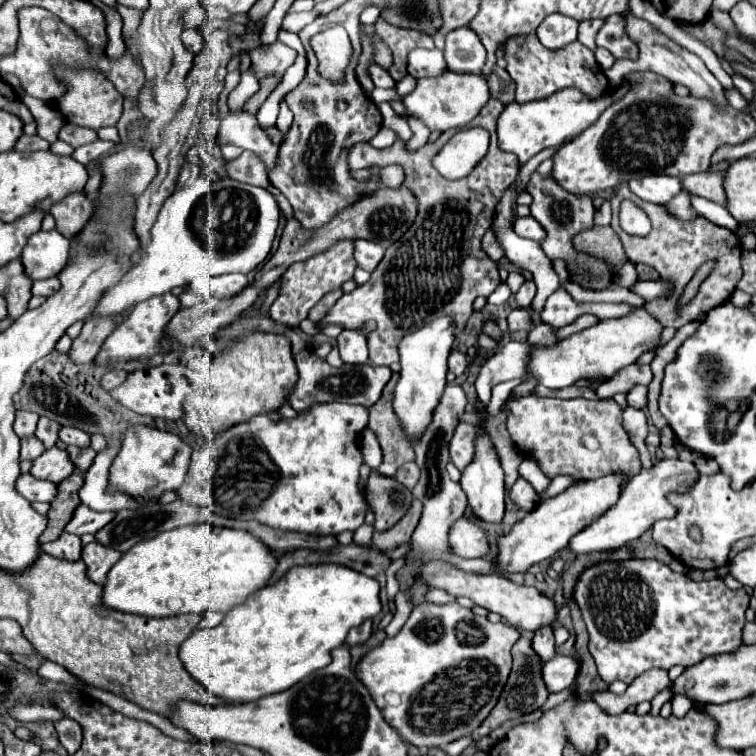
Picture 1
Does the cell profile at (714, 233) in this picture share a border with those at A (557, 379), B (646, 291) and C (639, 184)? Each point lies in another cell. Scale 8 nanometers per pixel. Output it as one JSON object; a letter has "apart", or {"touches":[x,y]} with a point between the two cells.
{"A":{"touches":[653,316]},"B":{"touches":[663,294]},"C":{"touches":[640,198]}}

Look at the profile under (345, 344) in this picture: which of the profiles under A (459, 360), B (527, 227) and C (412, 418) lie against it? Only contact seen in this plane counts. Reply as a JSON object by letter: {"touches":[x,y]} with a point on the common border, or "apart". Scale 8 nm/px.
{"A":"apart","B":"apart","C":"apart"}

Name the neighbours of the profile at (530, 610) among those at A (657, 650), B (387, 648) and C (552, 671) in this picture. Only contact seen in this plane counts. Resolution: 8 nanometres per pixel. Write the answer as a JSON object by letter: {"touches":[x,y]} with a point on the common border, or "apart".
{"A":"apart","B":{"touches":[509,624]},"C":"apart"}

